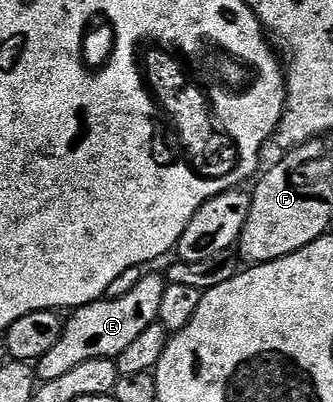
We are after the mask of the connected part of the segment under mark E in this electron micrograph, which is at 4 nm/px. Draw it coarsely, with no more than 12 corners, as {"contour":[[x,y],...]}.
{"contour":[[167,285],[85,303],[37,360],[43,383],[118,355],[158,322]]}

